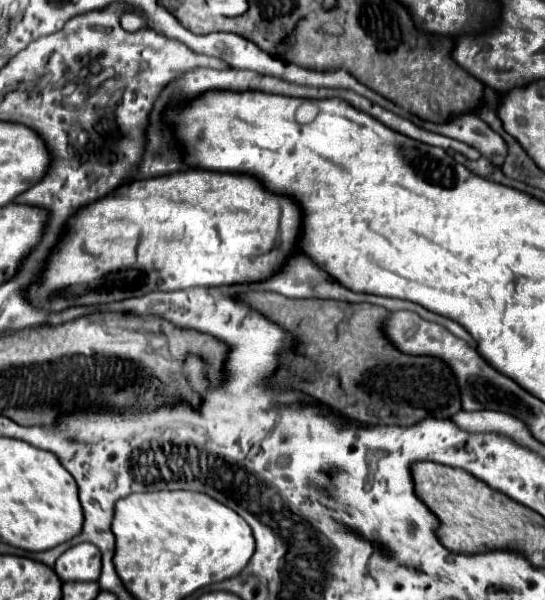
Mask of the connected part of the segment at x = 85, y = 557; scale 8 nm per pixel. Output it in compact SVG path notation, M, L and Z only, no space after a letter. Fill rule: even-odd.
M79 543L57 559L55 573L61 581L97 581L101 573L101 553L91 543Z

